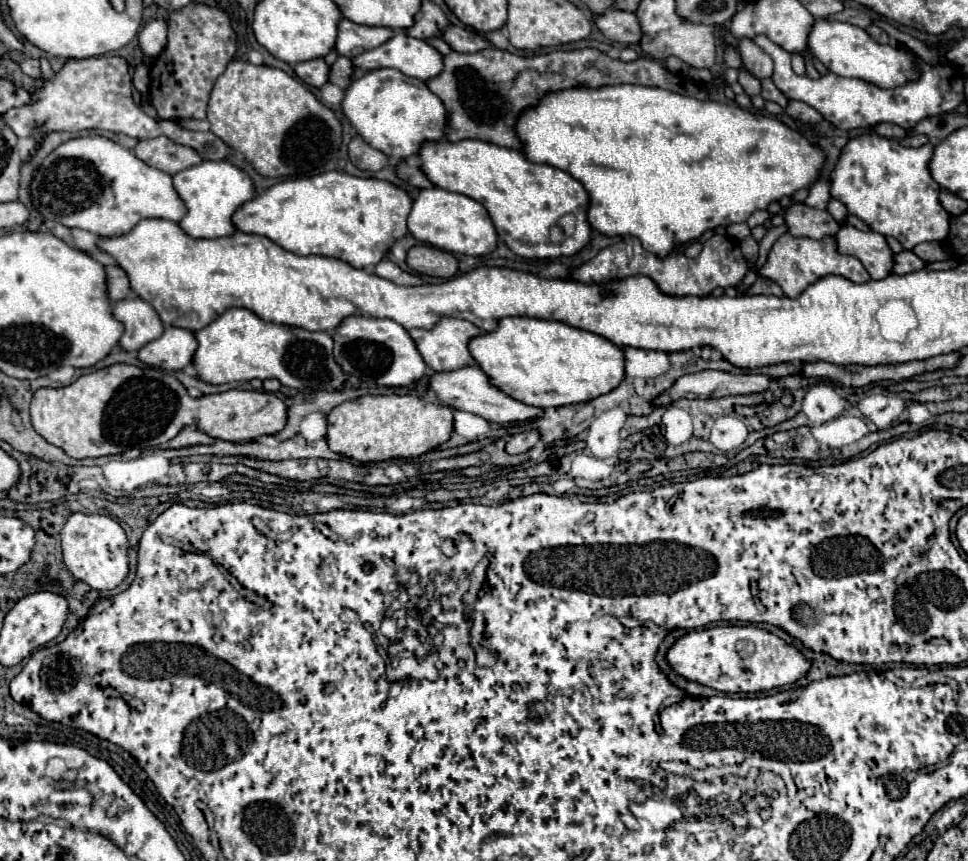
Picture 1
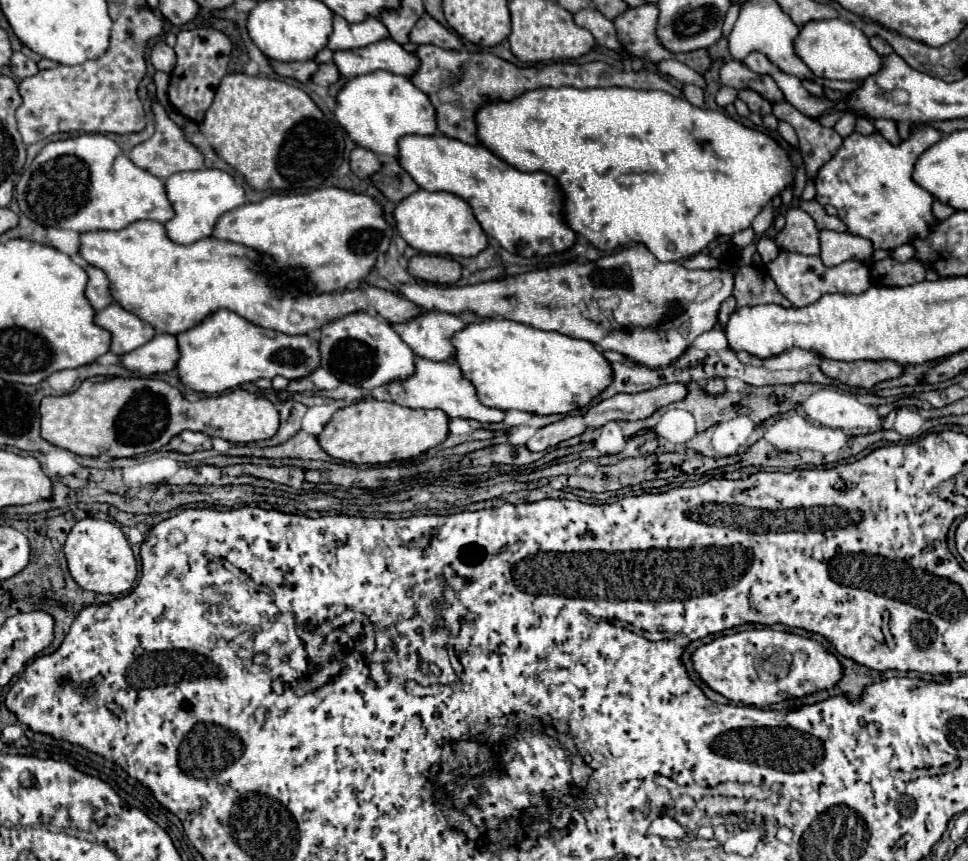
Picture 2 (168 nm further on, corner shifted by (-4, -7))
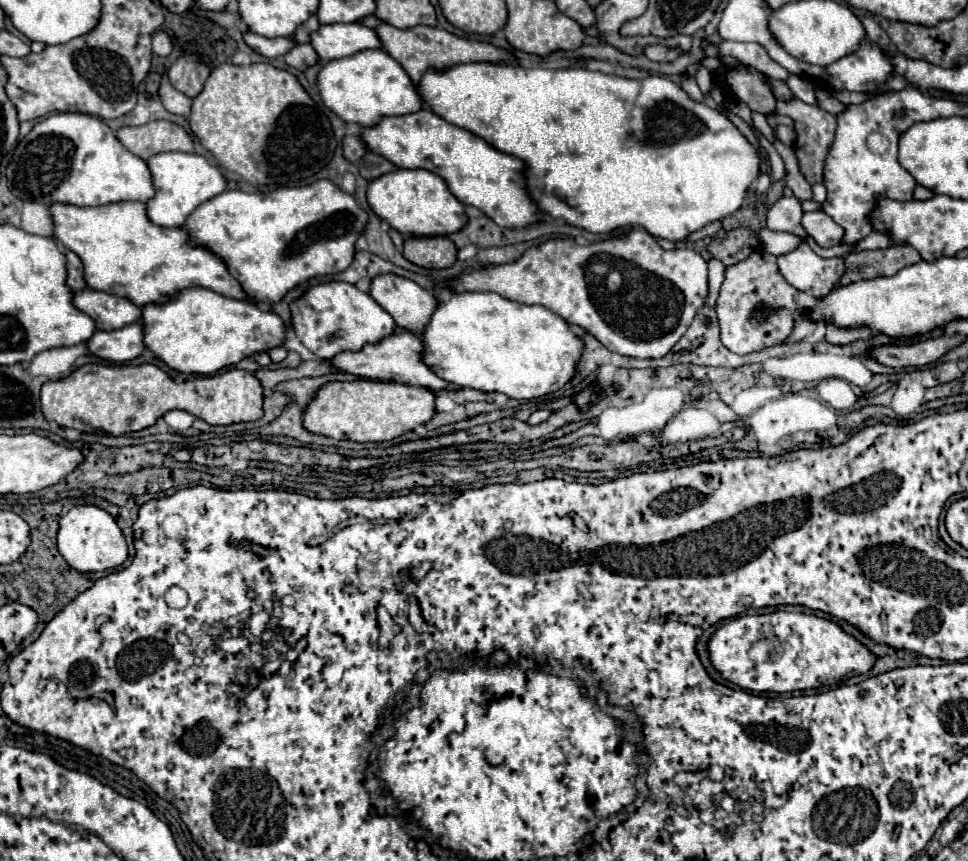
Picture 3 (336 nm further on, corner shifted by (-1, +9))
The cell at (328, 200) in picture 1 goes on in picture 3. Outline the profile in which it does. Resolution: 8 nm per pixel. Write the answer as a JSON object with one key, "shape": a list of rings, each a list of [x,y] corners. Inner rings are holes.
{"shape":[[[316,180],[298,188],[276,188],[272,192],[242,192],[226,190],[212,200],[200,204],[184,222],[194,244],[202,244],[218,254],[230,274],[242,284],[250,302],[280,302],[286,292],[308,282],[314,276],[344,272],[356,252],[356,240],[364,234],[368,212],[358,206],[352,194],[342,192],[330,180]]]}

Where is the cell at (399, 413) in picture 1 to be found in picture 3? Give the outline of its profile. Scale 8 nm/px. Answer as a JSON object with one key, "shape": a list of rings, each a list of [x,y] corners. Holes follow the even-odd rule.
{"shape":[[[354,380],[324,384],[304,412],[304,428],[334,440],[390,442],[434,418],[436,394],[428,388],[398,382]]]}

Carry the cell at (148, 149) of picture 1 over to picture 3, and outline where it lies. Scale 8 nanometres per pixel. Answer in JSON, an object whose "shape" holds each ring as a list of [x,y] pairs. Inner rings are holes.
{"shape":[[[154,120],[136,128],[120,128],[116,136],[132,154],[140,156],[142,160],[170,150],[194,152],[190,134],[182,126],[168,120]]]}

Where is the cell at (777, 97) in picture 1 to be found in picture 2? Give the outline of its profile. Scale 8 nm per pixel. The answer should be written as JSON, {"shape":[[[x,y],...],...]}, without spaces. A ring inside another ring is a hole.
{"shape":[[[789,102],[773,104],[773,114],[777,116],[777,120],[789,122],[799,136],[801,156],[803,156],[805,170],[807,170],[807,184],[803,188],[801,198],[803,200],[813,200],[815,198],[813,180],[815,180],[819,168],[827,160],[831,160],[833,152],[837,152],[837,148],[843,144],[843,138],[833,128],[825,128],[815,118],[809,118],[809,116],[801,114]]]}

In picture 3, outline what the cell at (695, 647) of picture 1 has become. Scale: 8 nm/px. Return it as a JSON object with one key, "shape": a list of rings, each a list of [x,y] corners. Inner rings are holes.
{"shape":[[[784,610],[732,618],[710,636],[708,654],[724,680],[750,692],[794,692],[832,686],[868,672],[874,664],[868,648],[832,620]]]}

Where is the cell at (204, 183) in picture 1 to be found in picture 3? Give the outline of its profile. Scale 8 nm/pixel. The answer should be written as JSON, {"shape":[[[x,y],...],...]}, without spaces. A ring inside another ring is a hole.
{"shape":[[[162,152],[156,154],[148,160],[152,178],[154,178],[154,188],[156,196],[146,202],[146,212],[148,218],[166,228],[182,226],[186,218],[206,200],[222,194],[228,188],[228,182],[224,174],[220,172],[218,166],[210,164],[204,156],[200,154],[186,154],[186,152]]]}

